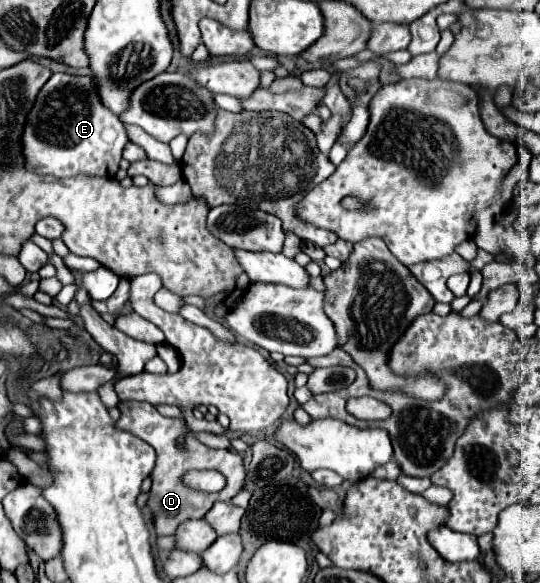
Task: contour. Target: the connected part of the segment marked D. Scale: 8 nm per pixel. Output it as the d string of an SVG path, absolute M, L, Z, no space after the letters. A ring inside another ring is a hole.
M121 401L119 411L121 411L121 417L119 417L115 427L147 441L157 451L157 463L155 463L155 469L149 475L151 477L151 491L149 491L149 499L147 499L147 507L151 509L153 527L155 527L157 537L173 535L175 529L179 527L179 523L183 523L187 519L203 519L205 513L213 507L215 501L229 501L231 497L235 497L241 491L241 487L245 483L245 467L243 467L243 459L237 451L211 449L211 447L203 445L193 435L193 431L187 427L183 417L175 417L175 419L163 417L155 407L151 407L151 403ZM177 437L187 437L189 451L181 451L177 447ZM203 469L219 471L227 481L225 487L217 493L205 493L205 491L191 489L183 483L185 473L203 471Z

